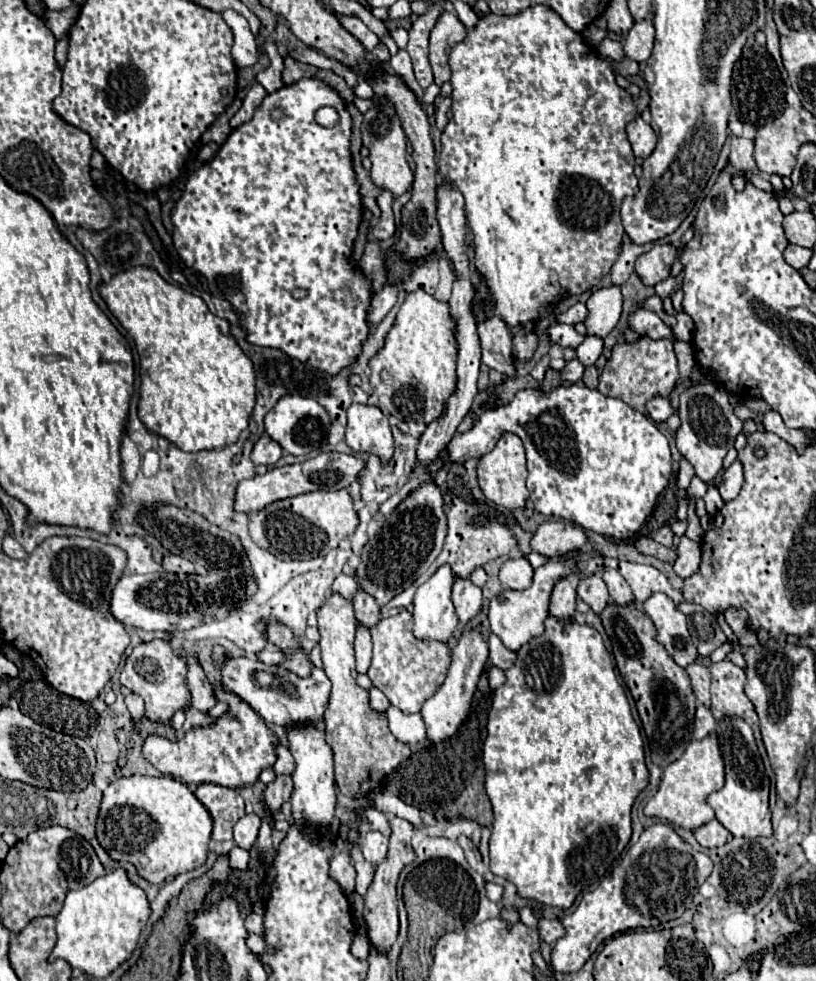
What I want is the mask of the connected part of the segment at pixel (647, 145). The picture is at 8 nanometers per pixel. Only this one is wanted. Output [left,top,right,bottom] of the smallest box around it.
[626,117,656,159]

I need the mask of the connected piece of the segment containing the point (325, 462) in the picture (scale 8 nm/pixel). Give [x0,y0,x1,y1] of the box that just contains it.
[234,453,364,513]

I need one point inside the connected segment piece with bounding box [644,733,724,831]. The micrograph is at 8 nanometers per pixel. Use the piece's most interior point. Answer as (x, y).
(681, 798)

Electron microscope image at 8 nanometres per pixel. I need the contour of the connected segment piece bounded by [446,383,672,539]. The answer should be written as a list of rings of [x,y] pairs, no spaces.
[[[578,383],[556,387],[550,393],[542,389],[524,389],[518,391],[508,405],[484,411],[470,431],[462,435],[456,433],[446,445],[446,461],[464,463],[466,459],[482,457],[492,451],[504,431],[510,431],[524,441],[528,467],[526,487],[538,513],[582,525],[584,529],[614,539],[628,539],[628,535],[634,535],[646,523],[672,475],[668,439],[656,429],[650,417],[634,411],[620,399],[606,397],[600,391]]]

